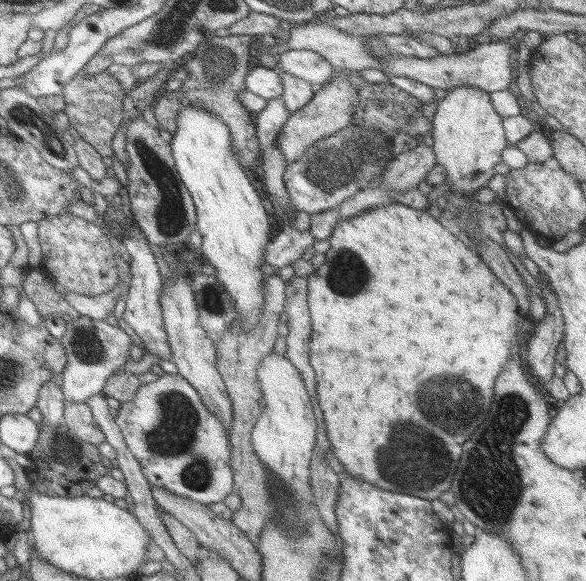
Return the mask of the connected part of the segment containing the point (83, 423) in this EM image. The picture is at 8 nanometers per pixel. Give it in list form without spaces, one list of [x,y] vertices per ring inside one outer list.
[[[65,403],[62,423],[68,427],[74,440],[105,447],[104,434],[87,403]]]

